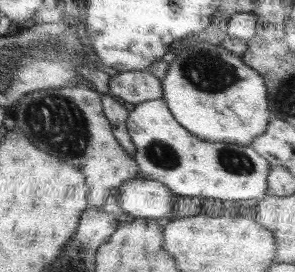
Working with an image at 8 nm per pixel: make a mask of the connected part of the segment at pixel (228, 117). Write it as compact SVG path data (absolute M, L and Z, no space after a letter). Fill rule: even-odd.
M201 40L176 55L176 59L169 64L164 78L161 79L162 99L174 119L184 129L206 141L225 141L242 145L251 145L254 138L264 133L272 118L266 105L266 87L262 77L240 59L241 57L236 57L219 43Z

